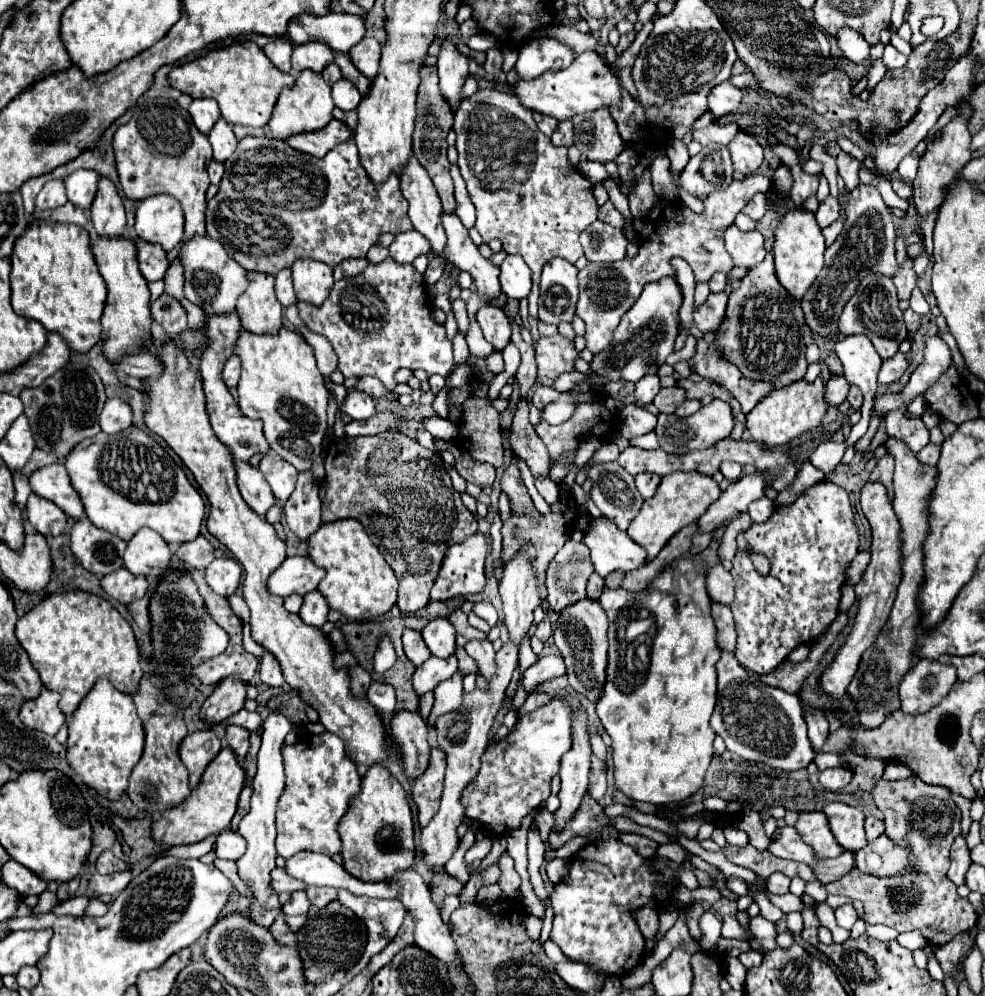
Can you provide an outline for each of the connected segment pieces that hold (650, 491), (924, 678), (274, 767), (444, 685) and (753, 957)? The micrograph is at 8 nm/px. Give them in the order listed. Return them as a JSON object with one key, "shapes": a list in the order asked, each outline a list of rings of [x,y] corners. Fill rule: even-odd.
{"shapes":[[[[641,473],[641,475],[635,475],[635,485],[639,489],[639,493],[645,497],[645,499],[651,499],[657,491],[661,483],[661,477],[655,475],[655,473]]],[[[921,659],[899,685],[901,709],[905,713],[925,713],[937,705],[957,681],[955,669],[951,665],[941,665],[933,659]]],[[[273,711],[263,721],[263,727],[265,727],[265,731],[261,735],[263,745],[261,745],[259,755],[257,755],[257,775],[253,779],[251,809],[241,819],[241,823],[237,827],[237,833],[247,841],[247,851],[241,859],[237,859],[237,867],[239,867],[239,877],[243,879],[243,883],[251,891],[247,917],[261,927],[271,927],[273,921],[281,915],[279,895],[271,887],[271,871],[277,867],[275,865],[275,859],[277,859],[277,853],[275,853],[275,807],[277,807],[277,801],[279,801],[279,797],[283,793],[283,787],[285,787],[281,745],[283,745],[283,739],[291,731],[293,725],[287,721],[287,717],[283,713]]],[[[457,671],[453,677],[447,681],[441,681],[441,685],[435,689],[435,705],[431,709],[429,721],[435,723],[435,719],[451,709],[459,707],[459,701],[463,701],[463,683],[461,683],[461,673]]],[[[747,951],[747,953],[741,953],[739,955],[739,961],[749,969],[749,967],[759,967],[761,965],[761,953],[759,951]]]]}

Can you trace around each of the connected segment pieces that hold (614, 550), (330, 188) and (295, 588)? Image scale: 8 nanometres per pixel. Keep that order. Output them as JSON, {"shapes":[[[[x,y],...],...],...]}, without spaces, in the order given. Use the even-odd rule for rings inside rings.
{"shapes":[[[[605,517],[591,521],[591,529],[585,533],[583,541],[591,551],[595,573],[603,579],[609,573],[629,573],[647,563],[647,551],[631,541],[625,531],[615,529]]],[[[265,135],[243,137],[225,163],[219,193],[207,205],[207,235],[219,241],[229,257],[243,265],[243,269],[267,275],[277,275],[281,269],[291,267],[299,257],[311,257],[335,267],[343,259],[365,257],[379,235],[397,235],[411,229],[407,201],[399,193],[399,177],[391,173],[387,181],[373,183],[359,163],[353,139],[335,145],[335,149],[331,149],[323,159],[317,159],[287,147],[281,139],[269,139]]],[[[287,557],[283,565],[275,573],[271,573],[267,589],[279,597],[293,593],[307,595],[309,591],[317,589],[323,577],[323,569],[319,569],[309,557]]]]}

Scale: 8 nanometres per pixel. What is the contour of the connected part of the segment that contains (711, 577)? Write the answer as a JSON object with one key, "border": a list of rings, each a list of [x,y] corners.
{"border":[[[713,565],[707,569],[705,573],[705,585],[707,585],[707,593],[713,601],[719,601],[723,605],[729,605],[733,601],[733,577],[729,571],[723,569],[723,565]]]}

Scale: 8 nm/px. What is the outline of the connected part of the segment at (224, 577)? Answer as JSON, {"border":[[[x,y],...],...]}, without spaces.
{"border":[[[229,557],[215,559],[205,569],[205,581],[213,589],[213,593],[217,593],[221,597],[229,597],[235,593],[239,581],[241,581],[241,565]]]}

